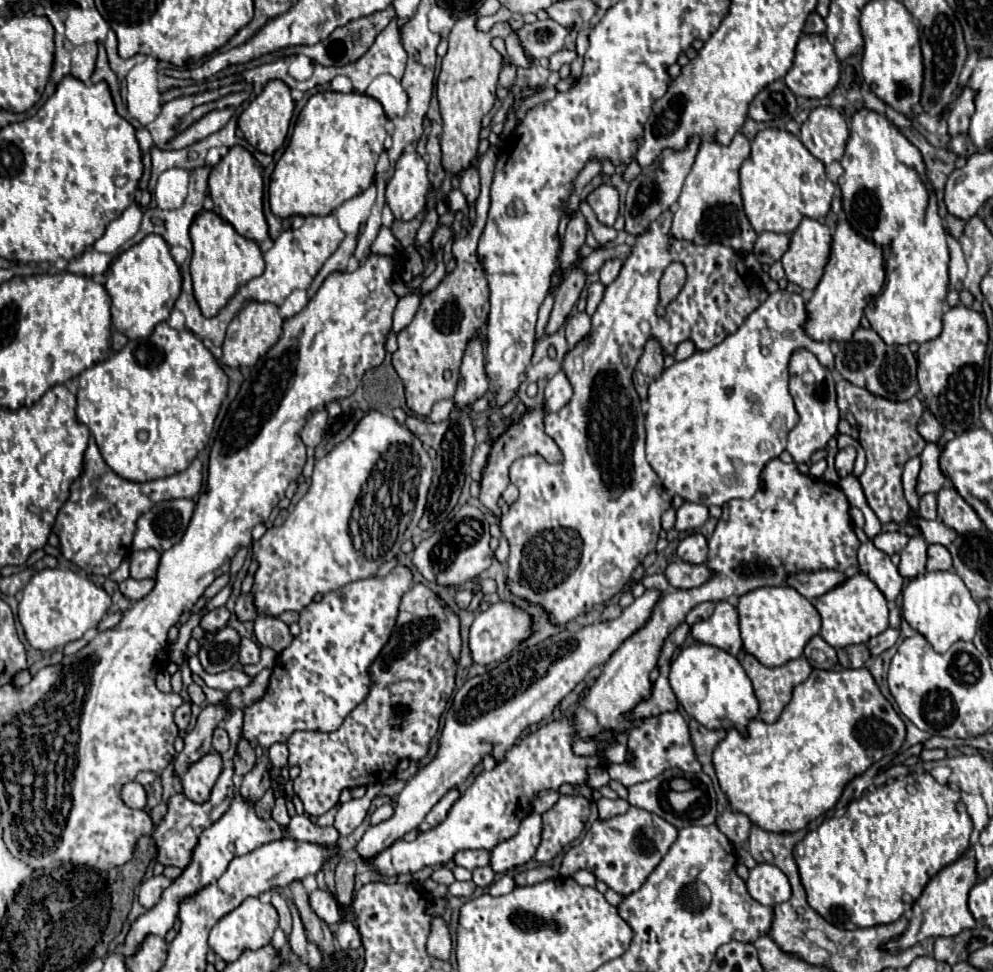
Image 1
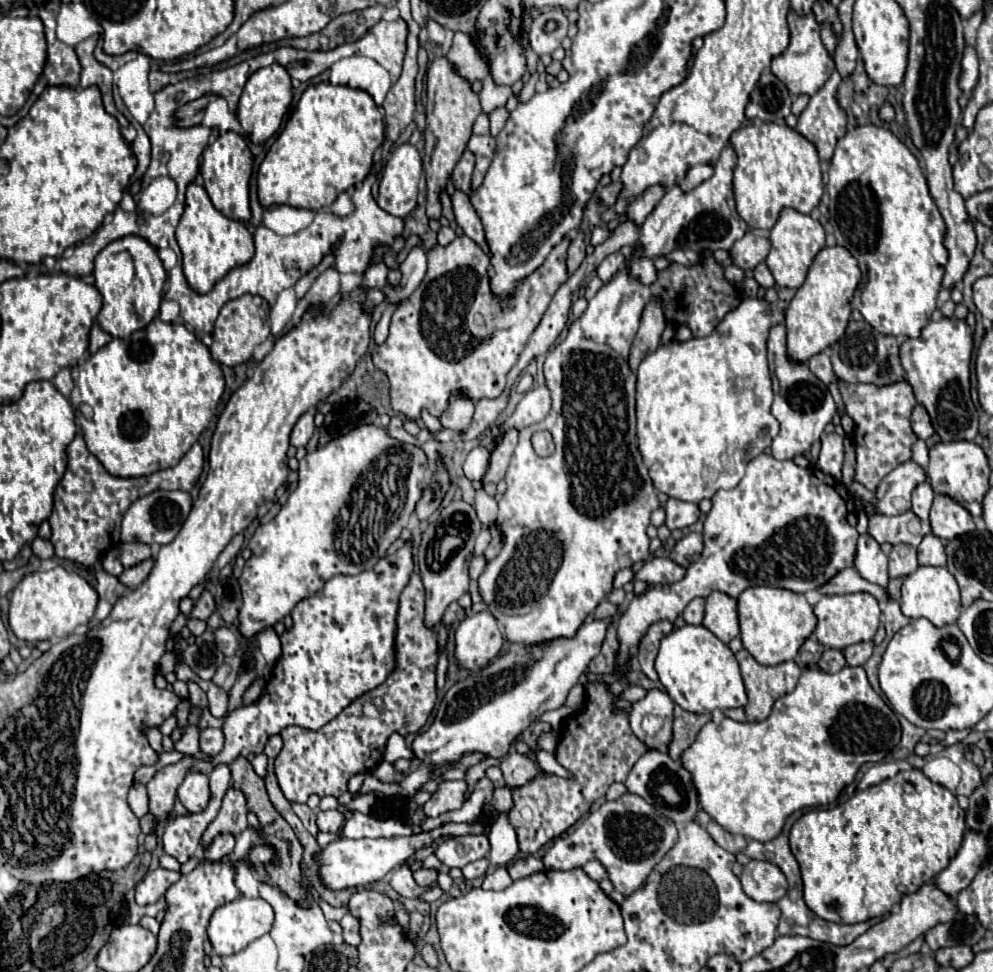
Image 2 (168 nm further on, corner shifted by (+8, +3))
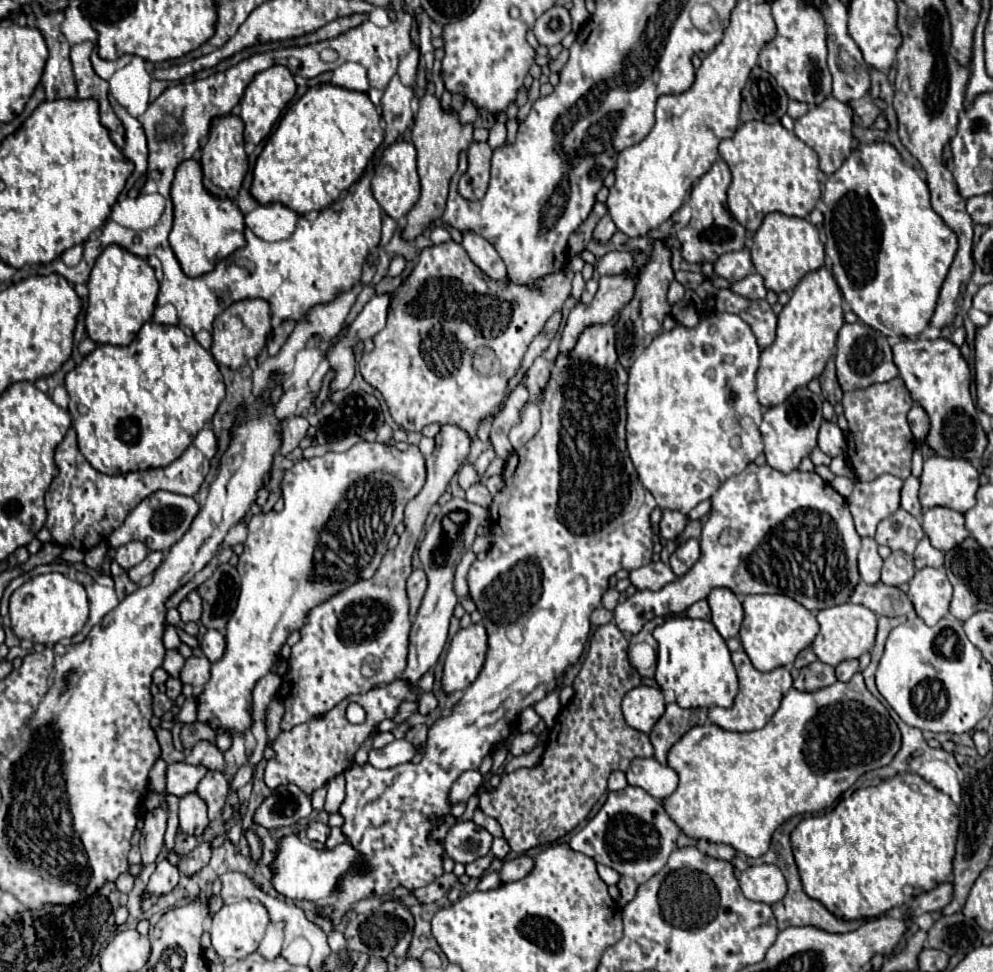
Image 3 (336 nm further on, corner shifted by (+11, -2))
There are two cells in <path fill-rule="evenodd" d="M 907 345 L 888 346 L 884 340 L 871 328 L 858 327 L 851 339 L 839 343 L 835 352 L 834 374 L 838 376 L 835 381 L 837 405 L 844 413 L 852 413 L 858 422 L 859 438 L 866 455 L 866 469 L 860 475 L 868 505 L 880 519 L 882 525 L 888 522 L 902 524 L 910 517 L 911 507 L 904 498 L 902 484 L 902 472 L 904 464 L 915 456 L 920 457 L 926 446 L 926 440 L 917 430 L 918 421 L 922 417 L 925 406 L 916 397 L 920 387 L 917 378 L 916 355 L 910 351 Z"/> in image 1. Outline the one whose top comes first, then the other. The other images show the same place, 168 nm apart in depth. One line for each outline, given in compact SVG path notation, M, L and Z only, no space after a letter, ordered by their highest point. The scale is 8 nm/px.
M858 327L850 340L837 345L840 352L835 352L834 374L891 402L906 402L914 398L920 390L916 355L908 347L888 346L871 328Z
M836 378L835 390L839 409L844 413L852 413L858 422L858 441L866 452L866 469L859 479L868 505L882 525L906 522L911 507L904 498L902 472L904 464L915 456L920 457L926 446L926 440L917 430L918 421L926 407L916 396L906 402L891 402L841 378Z

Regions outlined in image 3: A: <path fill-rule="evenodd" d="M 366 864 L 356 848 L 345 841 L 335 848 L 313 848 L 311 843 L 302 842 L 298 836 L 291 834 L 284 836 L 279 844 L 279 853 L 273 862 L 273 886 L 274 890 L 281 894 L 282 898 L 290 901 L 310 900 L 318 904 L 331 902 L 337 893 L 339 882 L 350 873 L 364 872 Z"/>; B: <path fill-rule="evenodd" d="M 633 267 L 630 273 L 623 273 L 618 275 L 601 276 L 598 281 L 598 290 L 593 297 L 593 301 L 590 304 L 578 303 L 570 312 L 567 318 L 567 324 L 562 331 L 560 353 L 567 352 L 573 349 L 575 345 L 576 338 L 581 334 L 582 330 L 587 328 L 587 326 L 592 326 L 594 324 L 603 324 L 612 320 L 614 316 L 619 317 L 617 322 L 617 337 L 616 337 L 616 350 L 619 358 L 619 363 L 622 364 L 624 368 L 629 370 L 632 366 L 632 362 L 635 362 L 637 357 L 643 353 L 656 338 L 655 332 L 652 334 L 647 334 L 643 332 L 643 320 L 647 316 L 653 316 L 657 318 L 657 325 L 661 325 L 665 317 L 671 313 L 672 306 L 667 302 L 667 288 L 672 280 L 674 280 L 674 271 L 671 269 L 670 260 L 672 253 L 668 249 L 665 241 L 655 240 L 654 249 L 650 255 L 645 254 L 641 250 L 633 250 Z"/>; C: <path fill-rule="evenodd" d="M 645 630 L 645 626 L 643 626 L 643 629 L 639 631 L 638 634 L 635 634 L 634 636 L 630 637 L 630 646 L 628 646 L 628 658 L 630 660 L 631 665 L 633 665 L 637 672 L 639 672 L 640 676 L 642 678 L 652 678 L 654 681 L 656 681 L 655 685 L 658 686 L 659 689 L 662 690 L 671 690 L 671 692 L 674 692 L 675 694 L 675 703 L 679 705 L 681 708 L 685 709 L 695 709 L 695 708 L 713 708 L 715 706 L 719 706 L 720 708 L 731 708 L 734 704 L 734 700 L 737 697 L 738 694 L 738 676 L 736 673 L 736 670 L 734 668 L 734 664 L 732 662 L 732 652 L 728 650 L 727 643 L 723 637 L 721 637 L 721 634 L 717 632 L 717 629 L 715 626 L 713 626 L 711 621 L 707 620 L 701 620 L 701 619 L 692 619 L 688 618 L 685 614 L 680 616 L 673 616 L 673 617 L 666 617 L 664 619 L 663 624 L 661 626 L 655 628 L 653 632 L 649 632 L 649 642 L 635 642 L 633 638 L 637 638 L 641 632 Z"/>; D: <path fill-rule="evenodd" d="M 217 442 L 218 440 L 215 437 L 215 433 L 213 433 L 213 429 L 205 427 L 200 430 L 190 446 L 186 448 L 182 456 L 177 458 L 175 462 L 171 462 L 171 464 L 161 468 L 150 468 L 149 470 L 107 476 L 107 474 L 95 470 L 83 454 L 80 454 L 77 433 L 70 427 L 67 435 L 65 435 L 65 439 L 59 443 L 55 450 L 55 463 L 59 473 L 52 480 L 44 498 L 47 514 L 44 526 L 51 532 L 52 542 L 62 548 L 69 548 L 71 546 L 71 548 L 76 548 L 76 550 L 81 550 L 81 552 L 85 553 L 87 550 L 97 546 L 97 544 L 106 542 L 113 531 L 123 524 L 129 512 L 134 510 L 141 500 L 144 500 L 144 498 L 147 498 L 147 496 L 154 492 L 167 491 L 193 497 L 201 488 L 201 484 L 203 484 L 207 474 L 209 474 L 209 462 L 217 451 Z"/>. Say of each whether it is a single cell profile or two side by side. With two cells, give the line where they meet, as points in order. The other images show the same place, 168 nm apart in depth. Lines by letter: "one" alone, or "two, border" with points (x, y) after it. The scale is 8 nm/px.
A: one
B: two, border (649, 255), (646, 264), (642, 268), (633, 297), (617, 313), (618, 315)
C: two, border (653, 632), (652, 637), (657, 644), (654, 678)
D: one

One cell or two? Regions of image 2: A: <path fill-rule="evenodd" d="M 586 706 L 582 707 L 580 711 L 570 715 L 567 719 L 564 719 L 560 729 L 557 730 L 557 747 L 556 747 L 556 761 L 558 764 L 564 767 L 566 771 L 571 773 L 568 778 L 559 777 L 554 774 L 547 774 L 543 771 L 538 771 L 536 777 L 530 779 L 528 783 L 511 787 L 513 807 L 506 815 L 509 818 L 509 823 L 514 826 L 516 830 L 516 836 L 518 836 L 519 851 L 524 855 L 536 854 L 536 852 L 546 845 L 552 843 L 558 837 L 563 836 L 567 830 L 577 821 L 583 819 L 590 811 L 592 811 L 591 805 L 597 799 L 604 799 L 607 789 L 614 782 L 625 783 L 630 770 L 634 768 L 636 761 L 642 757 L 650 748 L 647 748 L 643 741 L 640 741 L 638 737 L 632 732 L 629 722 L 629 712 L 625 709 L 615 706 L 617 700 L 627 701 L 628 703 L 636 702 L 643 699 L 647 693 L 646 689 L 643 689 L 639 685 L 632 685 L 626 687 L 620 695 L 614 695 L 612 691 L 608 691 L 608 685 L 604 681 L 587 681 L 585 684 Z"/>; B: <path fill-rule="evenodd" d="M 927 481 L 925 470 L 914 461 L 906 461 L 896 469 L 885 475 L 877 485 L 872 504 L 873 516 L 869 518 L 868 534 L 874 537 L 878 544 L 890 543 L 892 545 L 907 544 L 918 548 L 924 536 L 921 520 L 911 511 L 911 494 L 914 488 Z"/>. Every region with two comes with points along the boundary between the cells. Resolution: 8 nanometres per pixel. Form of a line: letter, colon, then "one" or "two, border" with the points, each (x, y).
A: one
B: two, border (910, 510), (905, 510), (897, 515), (873, 515)

